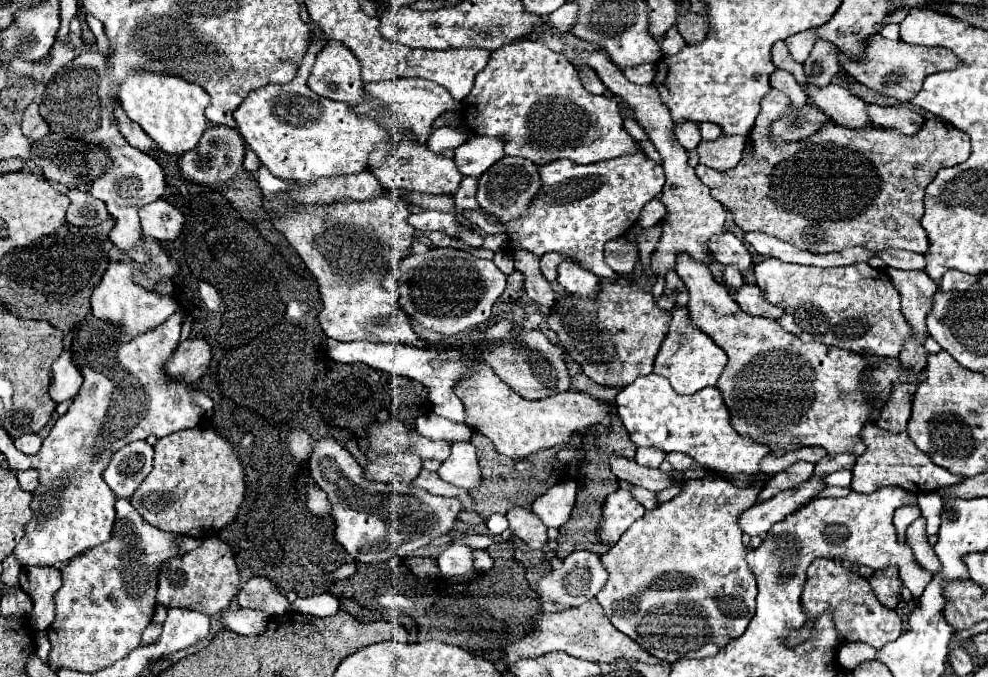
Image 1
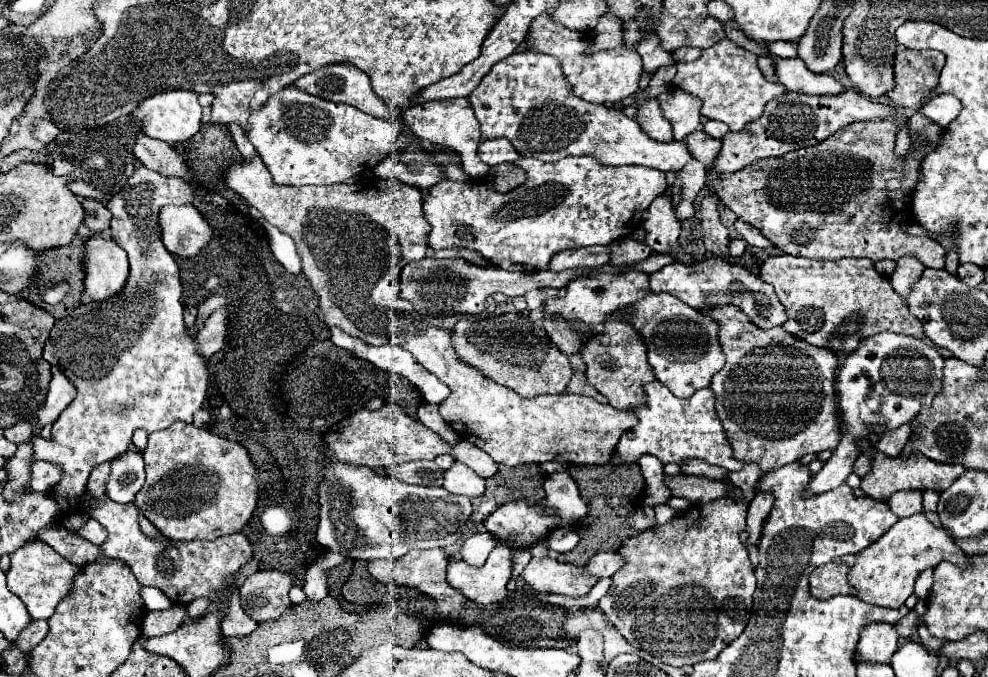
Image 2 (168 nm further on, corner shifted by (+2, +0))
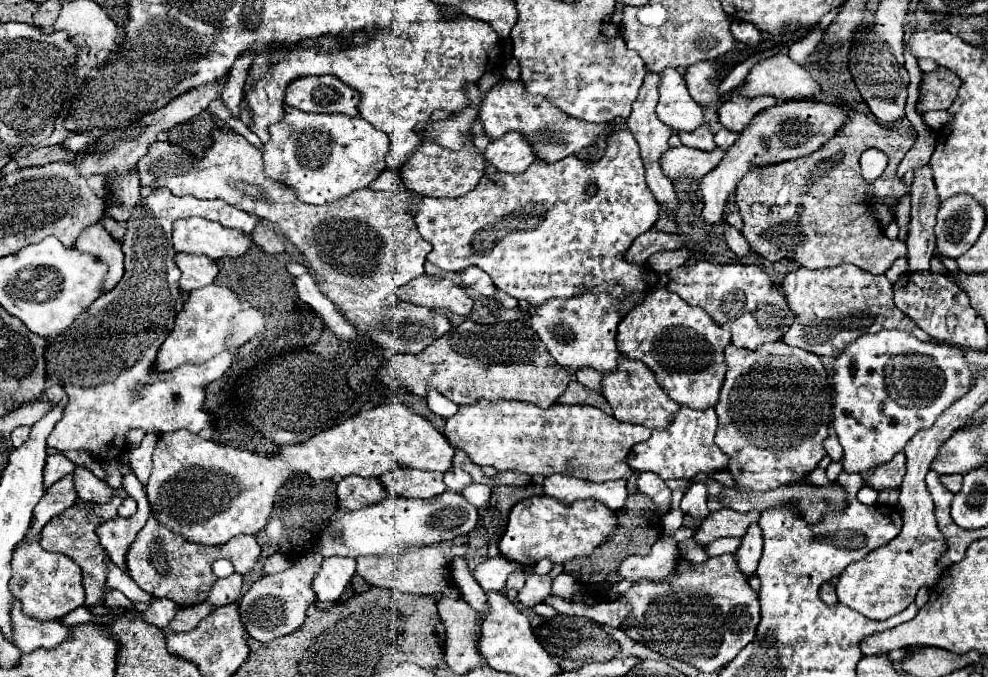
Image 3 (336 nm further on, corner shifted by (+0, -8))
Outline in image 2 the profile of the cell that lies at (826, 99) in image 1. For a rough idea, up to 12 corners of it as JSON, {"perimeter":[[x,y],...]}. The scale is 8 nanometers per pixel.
{"perimeter":[[779,58],[777,80],[799,94],[845,92],[835,78],[813,74],[799,58]]}

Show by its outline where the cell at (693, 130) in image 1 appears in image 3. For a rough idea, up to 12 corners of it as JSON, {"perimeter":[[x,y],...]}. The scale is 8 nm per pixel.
{"perimeter":[[661,72],[657,116],[675,132],[705,122],[685,78]]}

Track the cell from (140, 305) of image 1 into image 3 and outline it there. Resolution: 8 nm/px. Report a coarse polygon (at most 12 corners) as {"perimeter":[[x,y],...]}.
{"perimeter":[[101,222],[85,228],[77,250],[109,266],[103,290],[123,276],[123,248]]}

